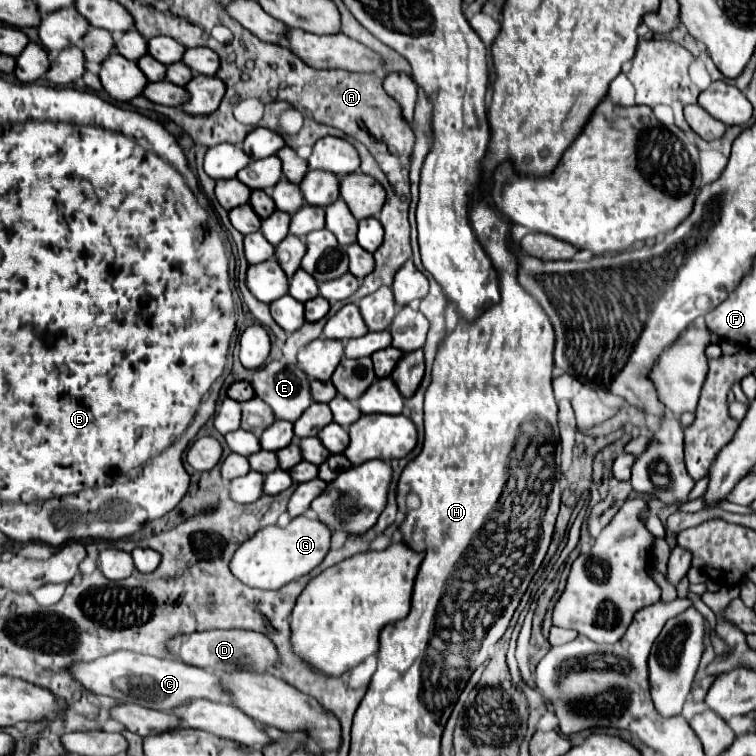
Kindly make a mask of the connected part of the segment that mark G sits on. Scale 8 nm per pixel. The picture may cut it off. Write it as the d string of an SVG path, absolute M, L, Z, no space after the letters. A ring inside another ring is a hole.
M297 516L291 520L289 526L267 526L261 528L253 538L243 542L231 560L231 572L243 580L247 586L263 588L263 590L277 590L285 586L293 578L299 578L311 572L329 552L331 544L331 530L319 522L317 518Z

